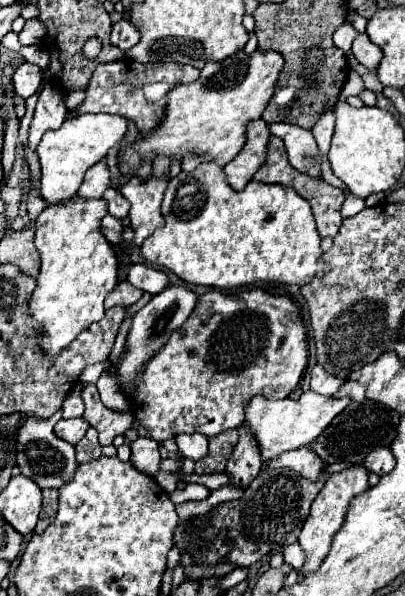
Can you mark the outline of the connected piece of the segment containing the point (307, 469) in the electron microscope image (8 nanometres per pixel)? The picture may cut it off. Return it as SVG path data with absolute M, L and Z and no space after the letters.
M302 446L300 450L284 452L280 458L266 464L266 468L284 468L284 466L292 468L294 472L298 472L308 480L316 480L324 464L320 462L320 458L316 458L316 454L312 454L312 450L308 450L308 446Z

